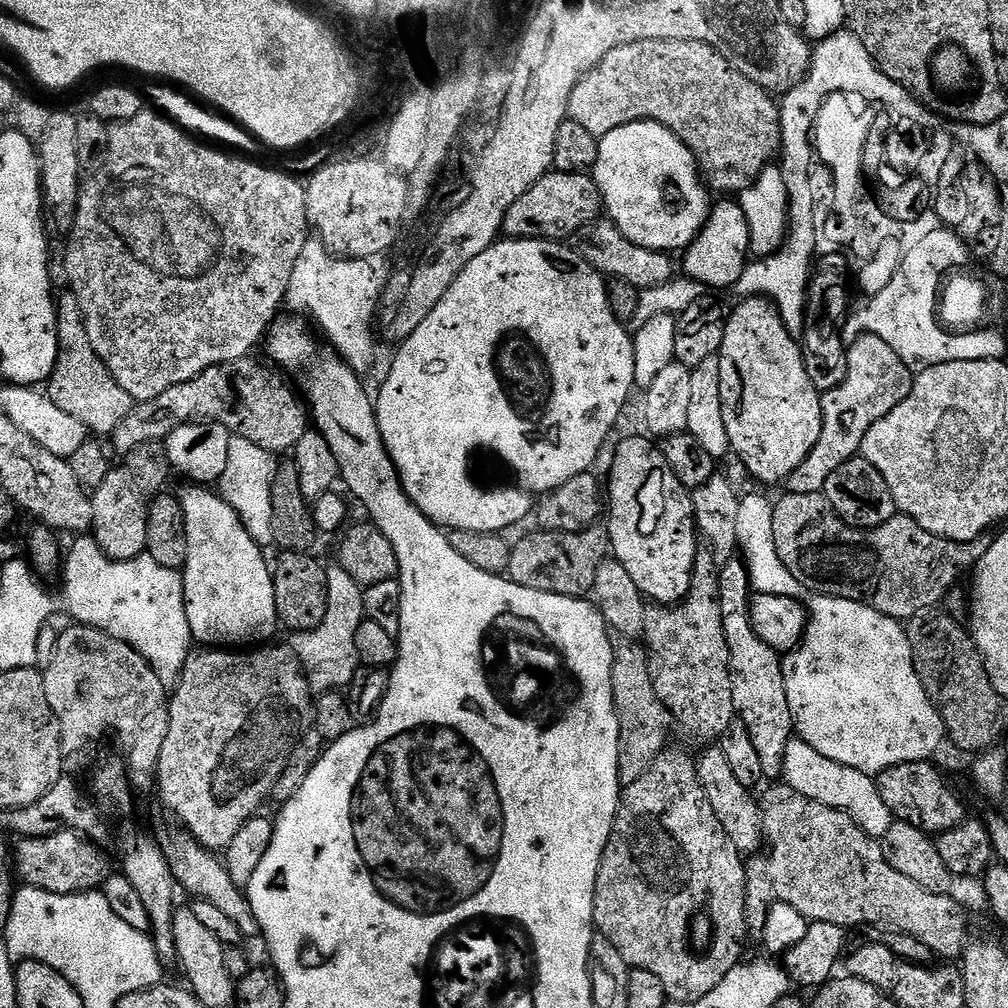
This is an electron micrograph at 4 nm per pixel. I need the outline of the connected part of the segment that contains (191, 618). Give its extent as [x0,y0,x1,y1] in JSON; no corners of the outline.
[178,486,278,650]

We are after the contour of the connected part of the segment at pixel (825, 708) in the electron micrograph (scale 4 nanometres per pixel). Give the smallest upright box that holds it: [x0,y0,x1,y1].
[782,595,946,774]

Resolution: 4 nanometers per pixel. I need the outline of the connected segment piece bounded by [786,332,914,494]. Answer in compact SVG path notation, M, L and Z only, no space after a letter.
M868 332L847 345L847 349L846 378L837 388L823 393L820 398L822 434L818 438L818 446L814 446L814 450L810 450L810 454L806 458L806 462L802 462L802 466L798 466L798 470L794 470L794 474L790 474L790 478L786 482L788 492L794 494L823 493L826 478L830 478L830 474L834 474L834 470L838 470L838 466L842 466L842 462L853 460L859 453L862 442L866 438L866 430L870 430L870 426L874 426L874 422L886 418L886 414L890 414L890 410L894 410L894 406L898 406L898 402L902 402L910 394L914 379L913 369L908 368L906 362L902 362L902 358L898 358L898 354L894 354L894 350L890 350L890 346L886 346L886 342L882 342L882 338Z

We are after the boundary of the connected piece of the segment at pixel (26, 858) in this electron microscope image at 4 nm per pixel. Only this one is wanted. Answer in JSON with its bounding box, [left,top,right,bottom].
[14,831,110,896]

